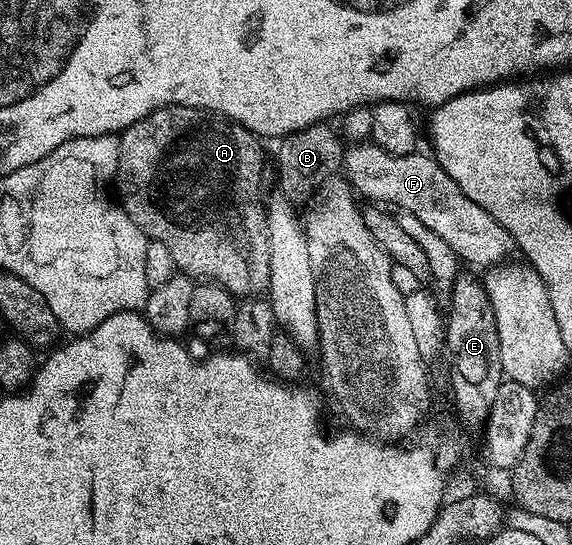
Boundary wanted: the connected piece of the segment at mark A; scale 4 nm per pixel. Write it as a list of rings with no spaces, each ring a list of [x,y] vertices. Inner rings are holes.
[[[159,107],[157,111],[152,111],[149,115],[145,115],[142,121],[134,121],[134,125],[130,125],[125,131],[119,132],[118,138],[120,141],[120,152],[118,153],[118,169],[114,176],[114,191],[115,194],[116,191],[120,194],[120,199],[118,199],[119,206],[123,207],[132,224],[149,240],[162,241],[162,245],[166,245],[166,249],[170,249],[170,253],[174,256],[177,268],[193,280],[216,283],[218,286],[227,289],[233,297],[263,296],[267,292],[271,281],[271,252],[269,251],[269,220],[266,218],[266,207],[262,202],[262,195],[260,199],[260,186],[264,183],[264,151],[260,148],[261,140],[253,135],[252,132],[247,131],[241,123],[236,123],[230,117],[214,115],[211,111],[205,111],[202,107]]]

